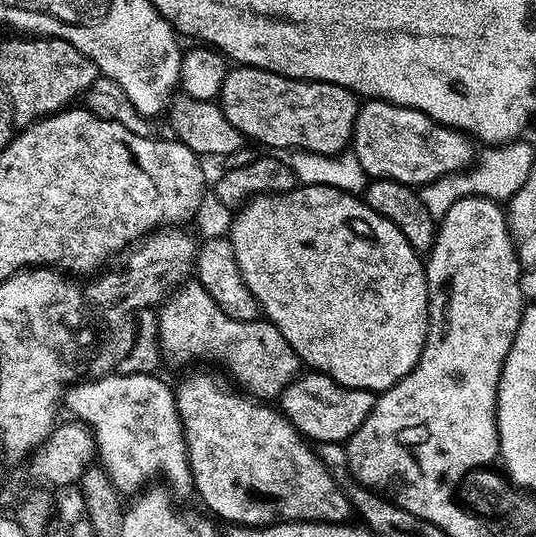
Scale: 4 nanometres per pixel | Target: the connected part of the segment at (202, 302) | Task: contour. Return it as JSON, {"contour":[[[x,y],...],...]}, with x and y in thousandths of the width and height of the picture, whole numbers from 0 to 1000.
{"contour":[[[349,521],[300,564],[295,587],[295,637],[313,676],[347,682],[353,674],[401,674],[429,695],[435,717],[476,745],[511,745],[560,695],[545,641],[502,596],[444,600],[427,592],[366,521]]]}

